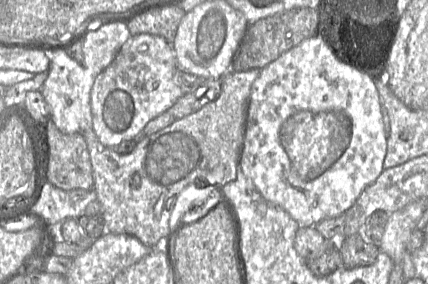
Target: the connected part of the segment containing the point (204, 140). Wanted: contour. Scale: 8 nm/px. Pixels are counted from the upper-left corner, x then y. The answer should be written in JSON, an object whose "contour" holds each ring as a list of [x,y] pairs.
{"contour":[[[260,70],[227,72],[221,79],[220,95],[214,101],[190,115],[176,119],[166,128],[141,138],[129,154],[119,154],[113,148],[103,145],[93,127],[82,132],[92,164],[93,190],[101,205],[107,232],[125,233],[136,237],[145,246],[156,247],[158,242],[167,242],[172,235],[169,225],[170,216],[178,196],[185,188],[203,181],[222,188],[236,179],[251,86],[259,76]]]}

